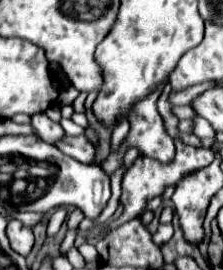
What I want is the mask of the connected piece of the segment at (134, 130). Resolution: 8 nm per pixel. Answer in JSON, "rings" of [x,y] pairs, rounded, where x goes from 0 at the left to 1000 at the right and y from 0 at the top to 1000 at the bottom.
{"rings":[[[749,300],[713,307],[650,367],[614,374],[614,381],[587,396],[587,411],[570,419],[578,493],[570,493],[561,522],[543,530],[543,544],[534,544],[525,559],[498,563],[489,581],[448,604],[462,630],[489,652],[547,611],[552,581],[561,581],[570,552],[587,552],[587,544],[623,552],[632,574],[659,574],[659,581],[704,589],[704,596],[722,596],[722,604],[767,604],[767,596],[785,589],[785,530],[776,530],[776,507],[749,493],[749,478],[740,478],[740,463],[731,463],[731,433],[722,433],[713,411],[704,411],[704,374],[713,374],[713,359],[722,359],[740,315],[749,315]]]}

